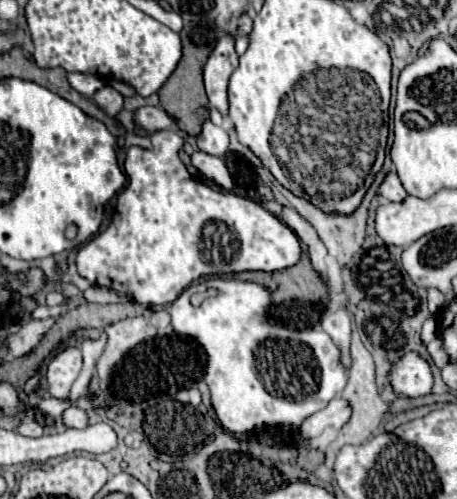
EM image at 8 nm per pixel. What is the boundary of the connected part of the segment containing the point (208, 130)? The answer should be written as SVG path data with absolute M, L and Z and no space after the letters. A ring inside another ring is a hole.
M207 119L203 123L201 133L197 135L197 147L199 147L199 151L221 157L229 149L229 133L223 127L217 127Z

